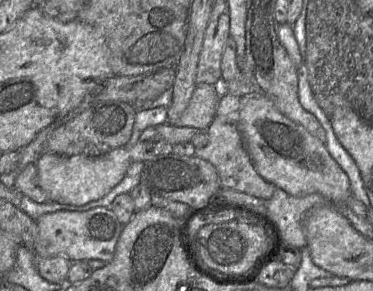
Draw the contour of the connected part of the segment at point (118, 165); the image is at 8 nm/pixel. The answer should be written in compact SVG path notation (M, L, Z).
M148 127L131 149L120 147L98 157L42 153L36 161L36 167L41 185L48 192L51 201L80 206L106 196L122 181L133 162L146 162L157 155L172 152L172 147L155 127Z

